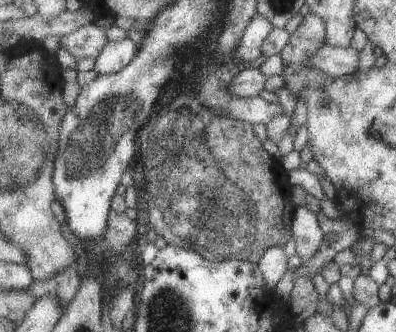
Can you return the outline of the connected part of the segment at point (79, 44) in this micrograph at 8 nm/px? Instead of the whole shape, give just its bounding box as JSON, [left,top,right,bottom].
[60,23,108,60]

